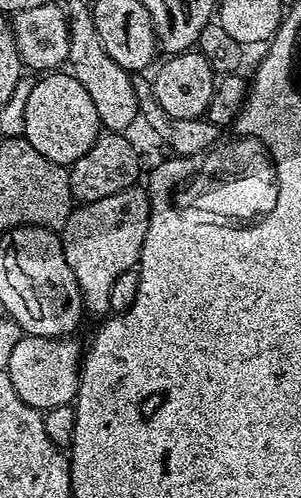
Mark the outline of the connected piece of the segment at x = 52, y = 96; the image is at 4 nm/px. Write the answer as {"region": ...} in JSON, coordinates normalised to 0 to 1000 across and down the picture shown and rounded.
{"region":[[[173,143],[136,155],[146,157],[116,165],[86,205],[76,275],[100,287],[100,295],[113,295],[113,303],[153,311],[153,319],[216,335],[236,335],[259,319],[272,319],[272,311],[286,311],[286,303],[299,303],[299,295],[312,295],[322,275],[339,265],[326,223],[312,217],[299,191],[286,191],[286,175],[272,175],[272,167],[259,167],[259,159],[246,159],[236,145]]]}

